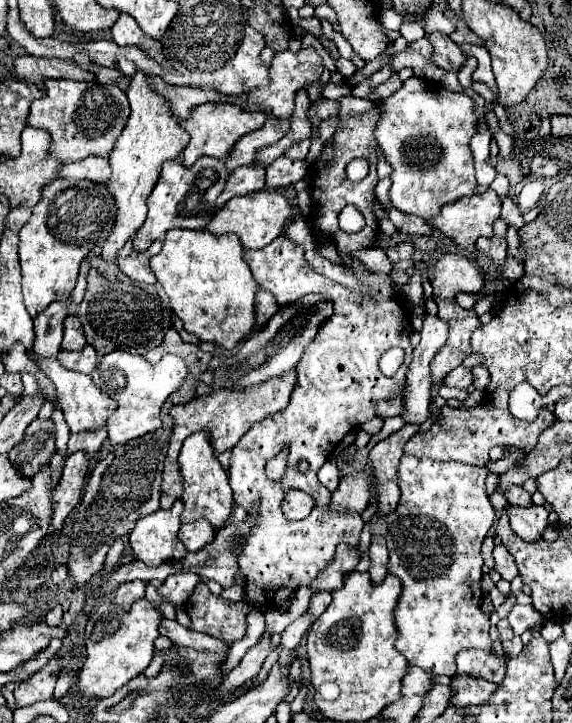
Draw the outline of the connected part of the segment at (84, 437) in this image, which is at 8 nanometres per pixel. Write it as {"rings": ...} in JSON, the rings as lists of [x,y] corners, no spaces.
{"rings":[[[102,426],[102,430],[90,430],[86,434],[70,434],[70,440],[68,440],[68,454],[74,454],[78,450],[82,452],[88,452],[88,454],[94,454],[102,442],[108,438],[106,434],[106,428]]]}

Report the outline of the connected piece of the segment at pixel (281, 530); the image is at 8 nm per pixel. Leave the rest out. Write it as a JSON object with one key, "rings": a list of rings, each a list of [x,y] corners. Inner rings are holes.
{"rings":[[[284,234],[270,242],[266,248],[246,250],[244,260],[250,266],[258,286],[270,290],[280,306],[296,302],[310,292],[320,292],[324,296],[332,296],[334,300],[332,318],[322,324],[318,336],[304,350],[296,366],[298,382],[292,390],[288,408],[256,422],[232,448],[228,478],[234,490],[234,502],[246,508],[248,516],[254,518],[254,526],[246,536],[246,546],[238,556],[238,568],[244,576],[246,600],[254,608],[272,610],[288,602],[300,586],[310,586],[310,582],[314,582],[316,576],[328,564],[332,564],[336,546],[340,542],[358,546],[358,538],[364,526],[362,516],[328,510],[332,494],[318,482],[316,470],[328,460],[344,434],[374,418],[374,404],[378,400],[394,396],[404,386],[406,370],[412,358],[412,326],[410,314],[398,304],[400,296],[394,292],[394,284],[386,274],[370,274],[366,278],[358,278],[360,284],[368,290],[366,294],[358,294],[316,274],[304,258],[304,248],[288,240]],[[392,346],[402,346],[406,358],[396,376],[386,378],[378,368],[378,360]],[[282,448],[290,450],[288,470],[282,480],[272,482],[264,474],[264,466]],[[300,460],[310,464],[308,472],[304,474],[298,470]],[[290,488],[308,492],[314,498],[314,508],[308,518],[284,518],[280,504]]]}

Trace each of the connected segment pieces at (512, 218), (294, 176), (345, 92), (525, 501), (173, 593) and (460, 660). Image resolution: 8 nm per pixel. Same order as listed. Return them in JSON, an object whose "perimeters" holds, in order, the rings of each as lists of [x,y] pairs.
{"perimeters":[[[[506,196],[506,198],[502,200],[502,214],[500,214],[500,218],[502,218],[504,222],[508,222],[508,224],[512,224],[512,226],[516,226],[516,228],[524,226],[522,212],[520,212],[520,208],[516,206],[516,202],[514,202],[510,196]]],[[[286,156],[278,158],[266,168],[266,186],[268,188],[284,188],[300,182],[308,172],[306,160],[290,160]]],[[[328,82],[324,88],[322,88],[322,96],[324,98],[332,98],[332,100],[338,100],[342,96],[352,96],[352,88],[348,84],[332,84]]],[[[512,486],[512,488],[506,492],[506,500],[508,500],[508,504],[522,506],[522,508],[532,506],[532,498],[530,498],[530,494],[528,494],[522,486]]],[[[193,572],[170,574],[170,578],[166,578],[166,582],[162,582],[158,592],[174,606],[182,606],[186,602],[186,598],[190,598],[190,594],[194,592],[198,582],[200,582],[200,578]]],[[[462,650],[456,656],[456,664],[458,664],[458,674],[484,678],[494,684],[500,684],[506,674],[506,660],[486,650]]]]}

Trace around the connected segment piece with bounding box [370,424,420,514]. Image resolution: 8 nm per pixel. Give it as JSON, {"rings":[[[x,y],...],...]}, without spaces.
{"rings":[[[406,424],[398,432],[392,432],[388,438],[380,440],[370,450],[370,460],[374,468],[376,492],[378,492],[378,508],[382,514],[392,512],[400,502],[400,488],[398,488],[398,464],[404,456],[404,444],[420,430],[418,424]]]}

